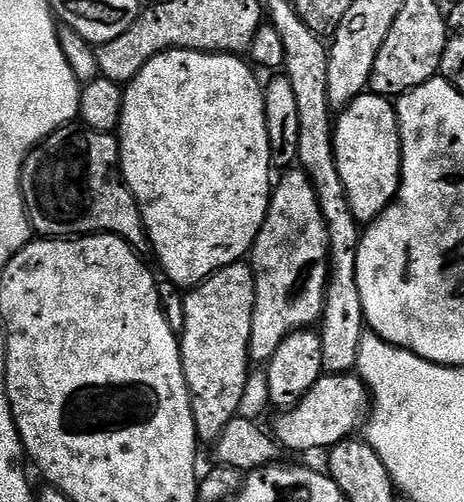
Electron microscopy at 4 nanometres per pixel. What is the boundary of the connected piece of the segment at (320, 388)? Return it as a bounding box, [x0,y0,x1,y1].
[271,374,370,452]

